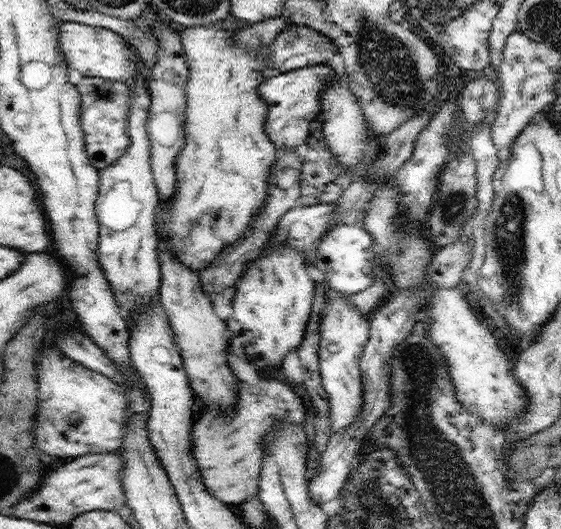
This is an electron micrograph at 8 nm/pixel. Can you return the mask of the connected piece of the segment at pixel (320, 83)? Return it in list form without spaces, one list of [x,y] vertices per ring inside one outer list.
[[[317,64],[268,75],[258,85],[258,97],[268,104],[268,115],[264,121],[264,132],[276,148],[288,149],[303,145],[310,133],[310,123],[322,114],[320,95],[328,87],[328,81],[338,77],[338,72],[329,64]]]

